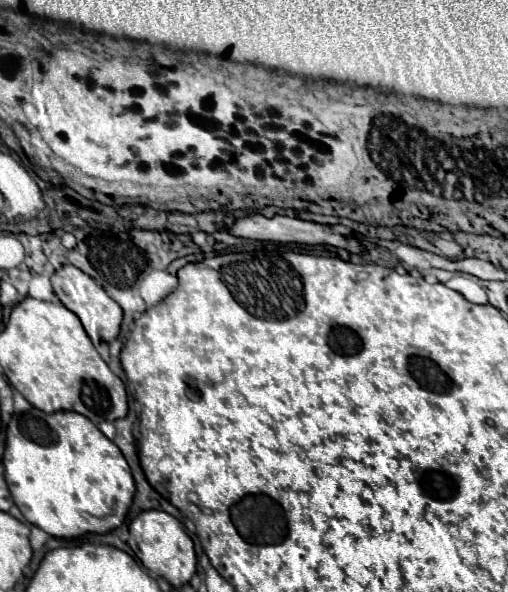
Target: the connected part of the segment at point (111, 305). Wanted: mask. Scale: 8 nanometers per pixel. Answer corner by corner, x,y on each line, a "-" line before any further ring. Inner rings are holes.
64,265
62,269
58,269
50,277
50,281
52,281
56,297
62,301
62,305
66,305
72,313
78,315
78,319
82,321
90,339
98,339
98,341
106,341
106,343
116,339
116,335
120,331
124,311
114,299
110,299
106,295
106,291
100,285
96,285
96,281
90,275
86,275
84,271
80,271
74,265

